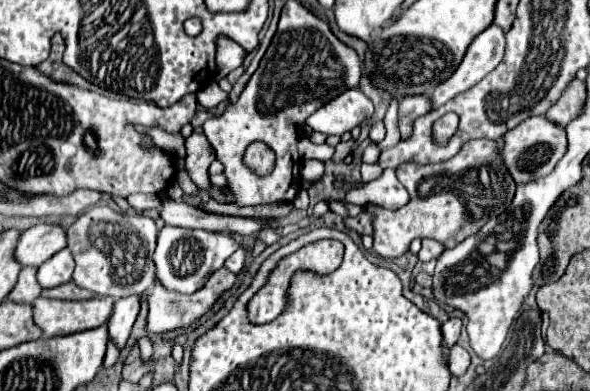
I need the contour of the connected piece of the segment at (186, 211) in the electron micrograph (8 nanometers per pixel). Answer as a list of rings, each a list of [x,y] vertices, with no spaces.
[[[163,202],[159,206],[159,216],[165,224],[183,226],[183,228],[203,228],[213,232],[231,232],[231,234],[253,234],[261,230],[261,220],[253,218],[239,218],[239,216],[219,216],[199,210],[197,206],[185,202]]]

